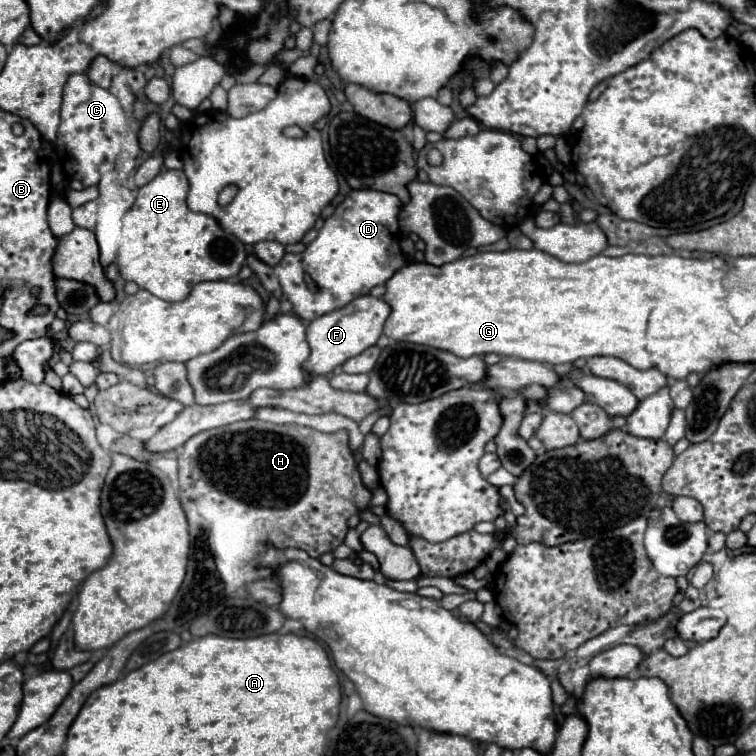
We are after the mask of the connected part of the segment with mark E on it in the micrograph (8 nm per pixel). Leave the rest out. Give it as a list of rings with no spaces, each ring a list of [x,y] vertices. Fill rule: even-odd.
[[[164,170],[152,182],[138,188],[134,206],[126,212],[126,216],[122,216],[124,217],[122,244],[120,244],[120,252],[116,252],[118,260],[114,258],[114,262],[118,264],[120,276],[126,282],[136,282],[138,288],[166,302],[182,302],[184,298],[188,298],[196,282],[228,280],[230,276],[236,276],[248,256],[246,246],[236,236],[224,232],[212,216],[188,210],[186,192],[188,192],[188,180],[182,170]]]

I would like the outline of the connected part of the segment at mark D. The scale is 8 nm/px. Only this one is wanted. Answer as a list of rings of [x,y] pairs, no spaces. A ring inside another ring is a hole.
[[[352,190],[344,202],[334,210],[334,214],[324,222],[320,228],[318,236],[306,246],[304,252],[300,254],[286,254],[280,264],[274,268],[280,286],[286,294],[286,298],[292,302],[292,312],[302,318],[302,320],[314,320],[318,316],[324,316],[328,312],[344,308],[348,302],[354,298],[366,296],[374,286],[386,284],[396,270],[400,270],[406,260],[402,256],[402,250],[396,242],[396,226],[398,226],[398,210],[400,210],[400,200],[394,194],[380,194],[374,190]],[[304,276],[310,276],[316,284],[318,290],[310,290],[306,286]]]

